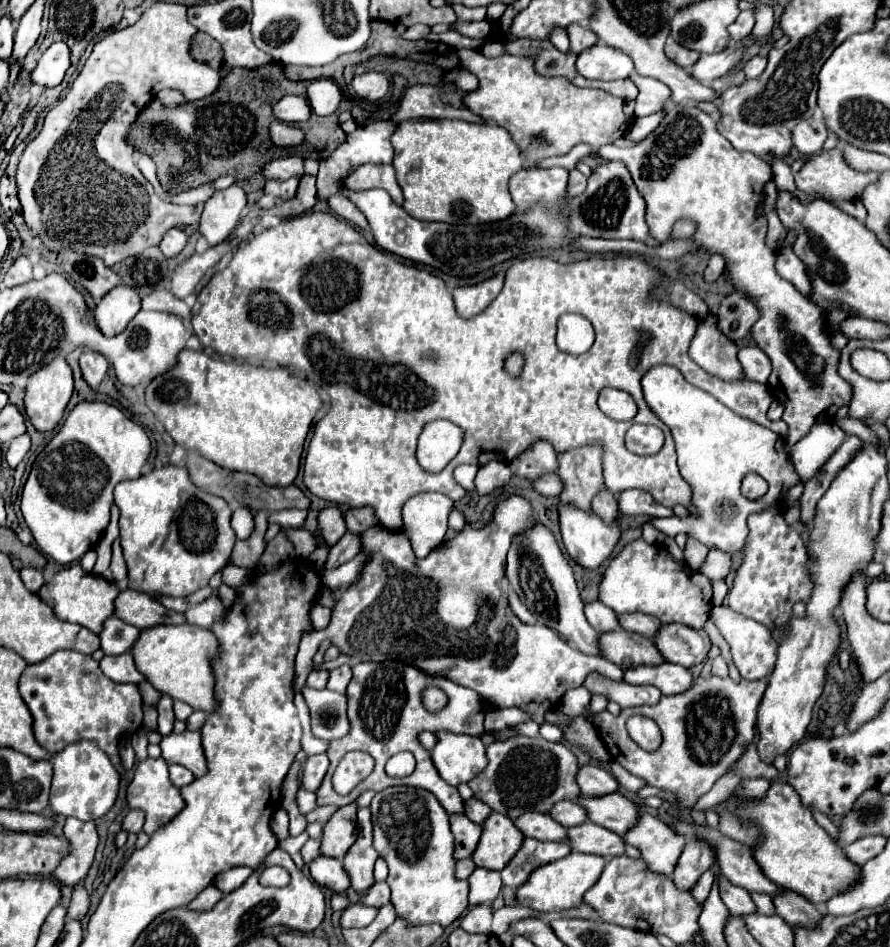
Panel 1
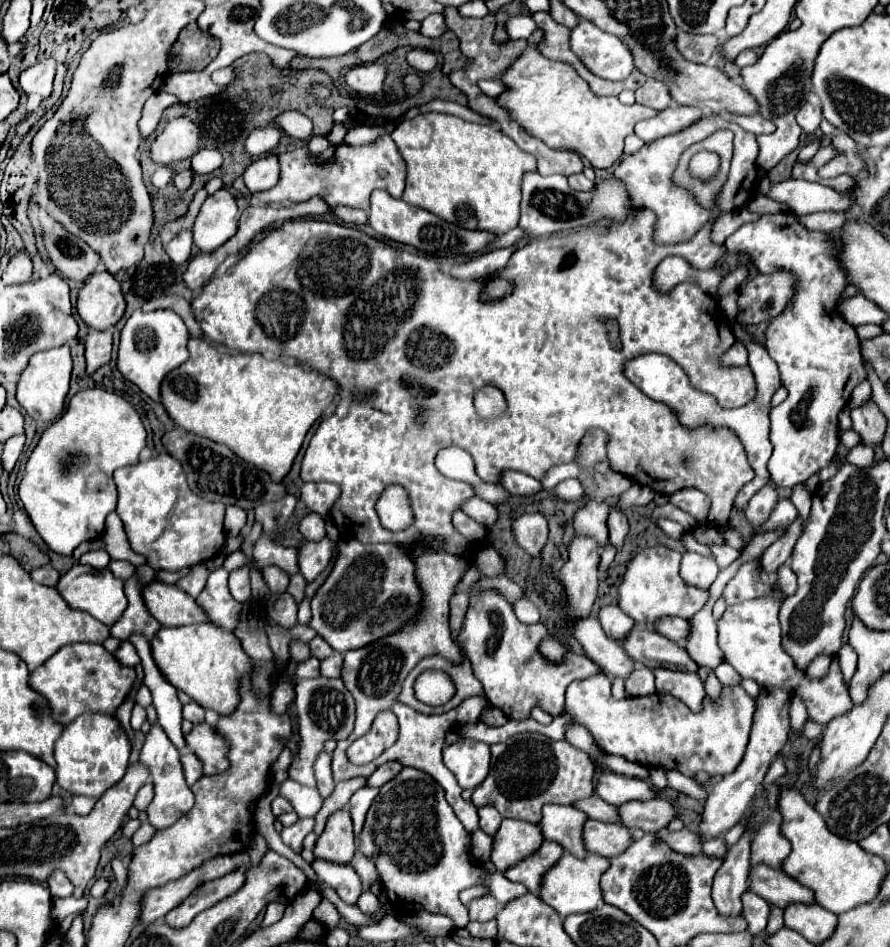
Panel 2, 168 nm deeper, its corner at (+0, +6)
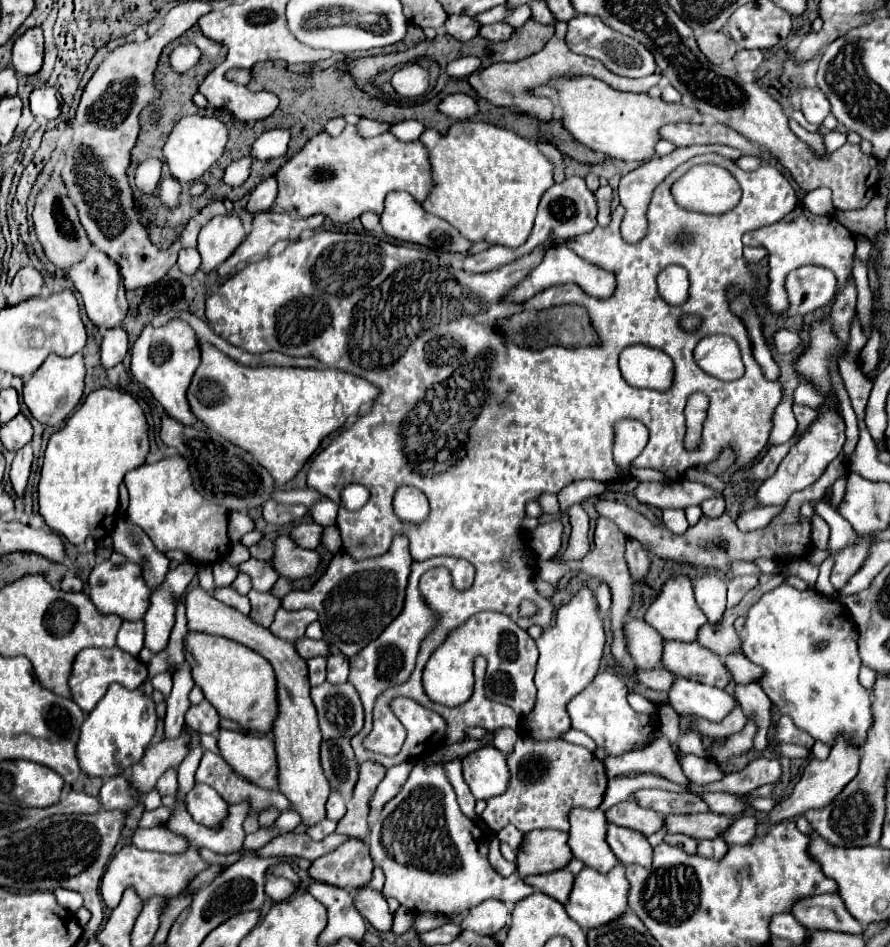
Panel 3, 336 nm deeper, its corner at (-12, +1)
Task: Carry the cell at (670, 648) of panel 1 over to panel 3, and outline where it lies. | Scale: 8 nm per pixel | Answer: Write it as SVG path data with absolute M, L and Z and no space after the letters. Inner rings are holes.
M738 653L736 657L726 657L724 663L728 665L728 671L732 673L732 677L738 685L746 685L750 681L760 681L760 677L764 675L764 669L754 665L752 661L748 661L742 653Z

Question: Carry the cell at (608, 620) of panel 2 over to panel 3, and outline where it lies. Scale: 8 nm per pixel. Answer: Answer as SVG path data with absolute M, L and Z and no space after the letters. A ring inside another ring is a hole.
M630 619L626 623L626 639L628 651L632 653L638 669L654 669L662 661L662 645L664 641L646 621Z

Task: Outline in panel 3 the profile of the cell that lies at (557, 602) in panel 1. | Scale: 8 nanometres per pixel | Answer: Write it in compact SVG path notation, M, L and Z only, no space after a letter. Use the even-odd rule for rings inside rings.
M662 665L656 667L656 669L652 669L652 671L640 671L638 669L636 677L638 677L638 681L642 685L646 685L646 687L650 687L654 691L670 691L670 687L676 681L676 675L670 673L668 669L664 669Z

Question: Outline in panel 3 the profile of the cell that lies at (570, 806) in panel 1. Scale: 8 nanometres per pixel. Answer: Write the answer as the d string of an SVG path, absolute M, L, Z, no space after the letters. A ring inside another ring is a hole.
M630 799L610 807L606 811L606 819L610 823L620 825L620 827L628 827L628 829L640 831L646 837L656 833L656 831L660 831L660 829L664 829L664 819L656 811L644 809L636 801L630 801Z

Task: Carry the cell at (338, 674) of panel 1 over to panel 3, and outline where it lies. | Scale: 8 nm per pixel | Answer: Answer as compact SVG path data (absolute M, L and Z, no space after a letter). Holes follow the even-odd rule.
M328 655L328 671L326 681L328 683L346 683L348 679L348 659L340 655Z

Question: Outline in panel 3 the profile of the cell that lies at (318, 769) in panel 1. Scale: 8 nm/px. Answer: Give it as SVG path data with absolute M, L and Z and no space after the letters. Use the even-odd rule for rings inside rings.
M332 791L330 797L328 797L328 803L326 803L326 817L332 819L332 821L340 821L346 813L346 801L340 793Z

